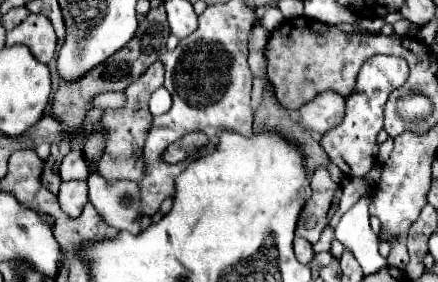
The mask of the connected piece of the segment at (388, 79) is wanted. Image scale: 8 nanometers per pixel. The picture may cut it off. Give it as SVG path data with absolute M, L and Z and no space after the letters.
M374 55L362 65L362 69L358 73L354 95L350 95L346 99L344 121L338 127L334 127L334 131L328 131L320 139L328 157L342 169L344 175L362 177L376 163L376 153L378 153L376 135L380 133L382 123L384 123L384 103L388 101L388 95L394 89L404 85L406 75L408 75L406 61L402 57L394 57L394 55Z

